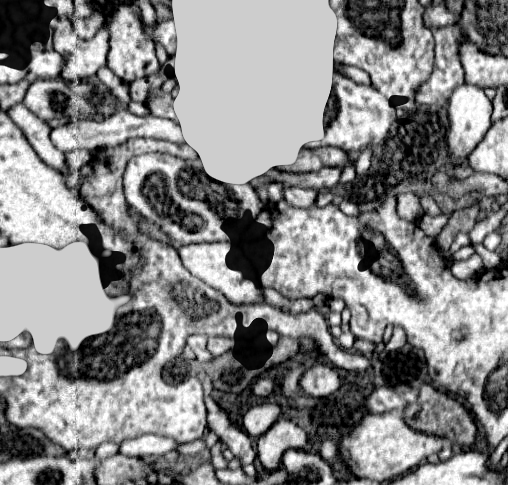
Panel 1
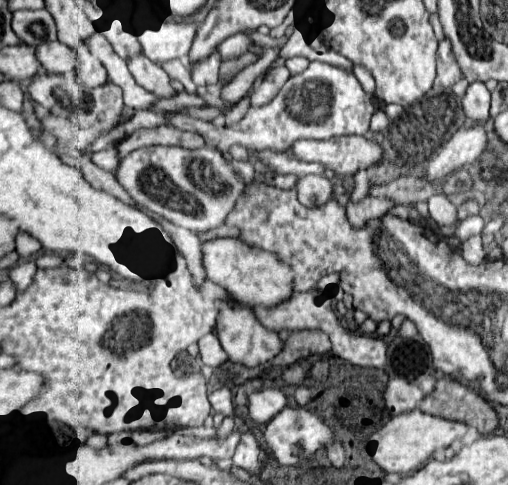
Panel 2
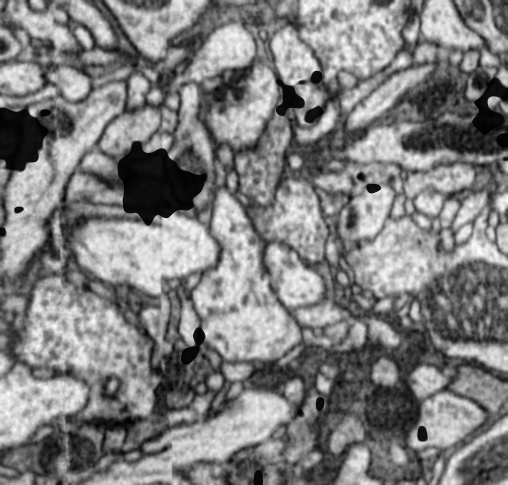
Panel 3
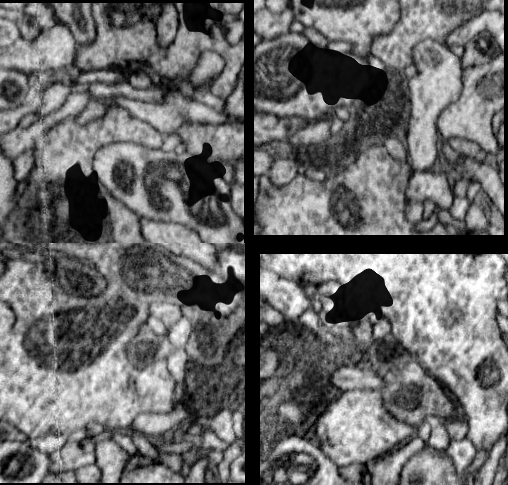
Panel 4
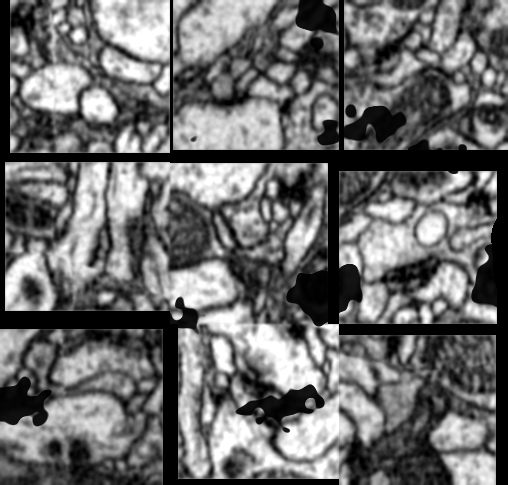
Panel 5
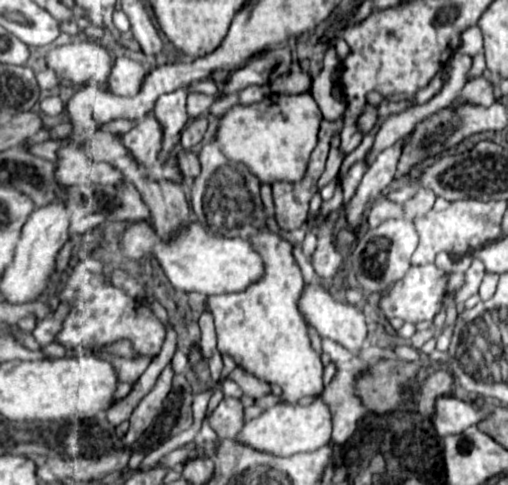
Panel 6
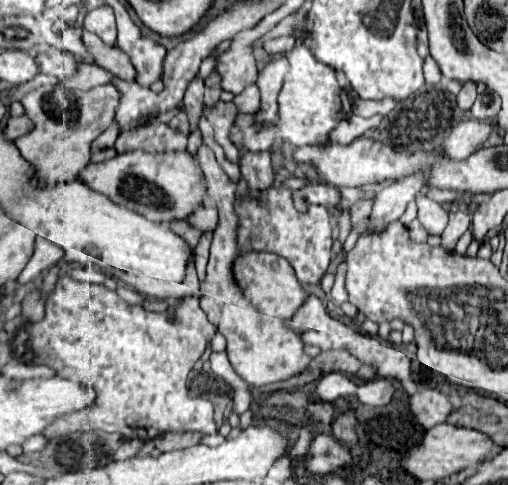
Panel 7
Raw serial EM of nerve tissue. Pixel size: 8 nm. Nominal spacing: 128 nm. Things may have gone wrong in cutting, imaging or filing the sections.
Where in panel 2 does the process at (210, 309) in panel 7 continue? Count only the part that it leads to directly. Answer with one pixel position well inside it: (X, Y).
(187, 242)

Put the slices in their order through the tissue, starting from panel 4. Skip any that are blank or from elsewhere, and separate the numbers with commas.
4, 1, 2, 7, 3, 6, 5

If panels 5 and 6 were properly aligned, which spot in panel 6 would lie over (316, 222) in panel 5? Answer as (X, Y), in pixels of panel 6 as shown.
(368, 214)

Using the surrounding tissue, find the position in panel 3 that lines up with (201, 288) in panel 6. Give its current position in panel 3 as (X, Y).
(179, 274)

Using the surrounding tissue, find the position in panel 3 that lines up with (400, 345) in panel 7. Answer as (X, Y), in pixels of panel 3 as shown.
(400, 326)

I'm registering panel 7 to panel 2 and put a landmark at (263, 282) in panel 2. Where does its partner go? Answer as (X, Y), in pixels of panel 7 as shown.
(248, 285)

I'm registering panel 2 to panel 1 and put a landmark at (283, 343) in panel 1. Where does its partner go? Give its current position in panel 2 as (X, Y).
(285, 335)

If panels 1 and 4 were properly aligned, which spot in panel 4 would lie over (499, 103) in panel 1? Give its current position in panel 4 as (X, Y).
(469, 61)

